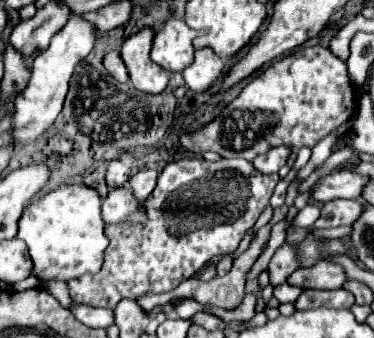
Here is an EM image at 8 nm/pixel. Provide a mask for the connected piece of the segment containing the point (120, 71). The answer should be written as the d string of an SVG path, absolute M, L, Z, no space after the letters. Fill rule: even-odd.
M109 52L109 54L105 54L103 66L107 68L107 72L109 72L115 80L119 80L119 82L129 82L127 68L125 68L125 64L123 64L119 52Z

